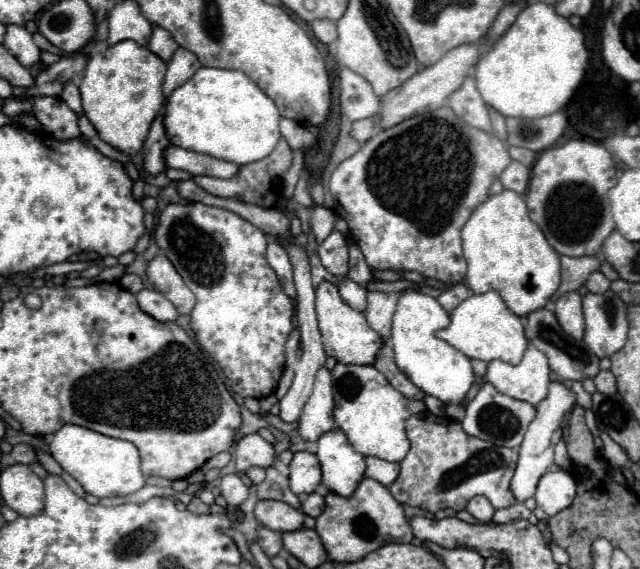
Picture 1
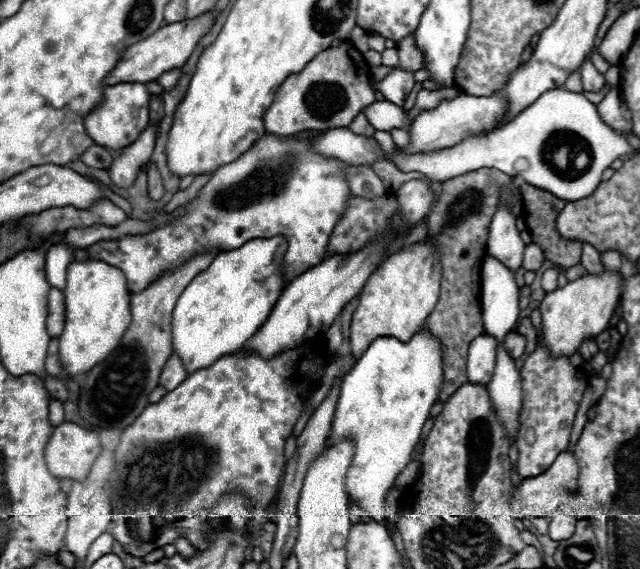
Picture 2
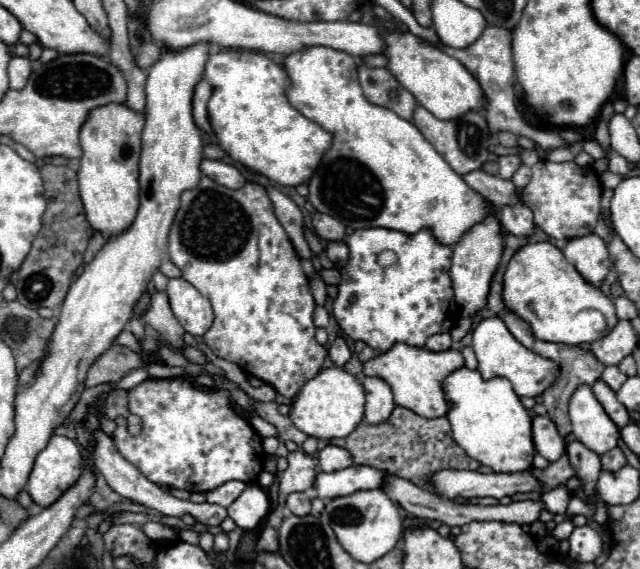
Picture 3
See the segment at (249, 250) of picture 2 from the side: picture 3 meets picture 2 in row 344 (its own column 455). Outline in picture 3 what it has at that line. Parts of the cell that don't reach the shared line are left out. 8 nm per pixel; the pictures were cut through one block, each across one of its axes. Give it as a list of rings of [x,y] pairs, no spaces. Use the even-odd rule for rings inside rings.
[[[306,46],[288,54],[282,68],[290,78],[290,86],[286,88],[290,104],[302,116],[314,120],[334,136],[330,150],[324,152],[316,174],[308,182],[308,200],[318,212],[330,214],[354,230],[382,226],[404,234],[416,234],[422,228],[430,228],[438,242],[448,246],[454,246],[456,240],[476,224],[476,220],[486,216],[486,200],[464,184],[462,176],[448,166],[412,122],[400,118],[388,108],[374,106],[364,98],[358,84],[358,62],[354,56],[328,46]]]

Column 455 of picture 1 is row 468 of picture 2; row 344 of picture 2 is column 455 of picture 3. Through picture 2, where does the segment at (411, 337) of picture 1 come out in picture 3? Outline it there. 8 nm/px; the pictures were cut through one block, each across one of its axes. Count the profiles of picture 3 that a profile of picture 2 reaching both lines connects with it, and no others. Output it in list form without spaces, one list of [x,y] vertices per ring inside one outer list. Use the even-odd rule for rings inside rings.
[[[466,366],[450,372],[442,380],[444,398],[450,406],[446,418],[450,420],[452,434],[466,454],[494,472],[524,472],[532,466],[532,414],[522,406],[512,384],[504,378],[482,380],[478,370]]]

